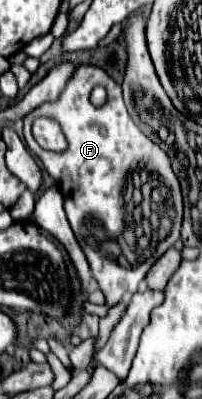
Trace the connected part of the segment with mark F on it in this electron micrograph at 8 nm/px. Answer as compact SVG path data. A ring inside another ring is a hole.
M95 65L77 67L59 99L35 107L23 117L23 123L29 149L41 159L43 169L55 179L65 197L67 219L89 259L93 277L107 297L107 305L119 303L125 293L139 289L155 261L179 239L183 195L169 155L129 117L121 85ZM95 85L107 87L109 99L103 107L93 107L89 101ZM41 115L61 123L69 141L67 151L53 153L35 143L31 123Z

